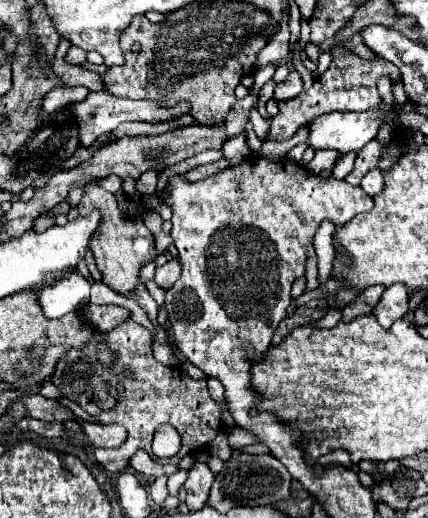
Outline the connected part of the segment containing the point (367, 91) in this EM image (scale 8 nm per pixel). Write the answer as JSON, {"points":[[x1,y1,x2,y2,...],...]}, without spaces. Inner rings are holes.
{"points":[[335,47,331,53,335,57,331,67,319,79,315,79,315,83,309,89,303,89,297,97,279,103,279,113,269,123,267,139,275,139,275,141,289,139,297,133,297,129,303,123,311,121,313,117,325,115,325,113,373,109,373,105,377,105,377,101,381,101,379,91,377,91,377,79,381,75,389,75,391,79,401,77,399,69,393,63,389,63,381,57,377,57,377,61,371,63,371,61,365,61,359,55,355,55,351,51,345,51,345,49,339,49,339,47]]}

